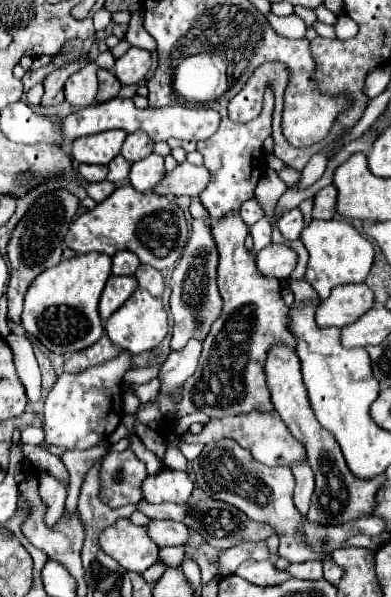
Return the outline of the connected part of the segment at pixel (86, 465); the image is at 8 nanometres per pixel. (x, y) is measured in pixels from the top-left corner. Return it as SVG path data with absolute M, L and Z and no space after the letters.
M101 441L85 451L67 451L61 455L61 461L63 465L67 467L69 471L69 495L67 495L67 513L71 513L75 507L77 507L77 499L79 499L79 491L81 491L81 485L83 485L83 479L87 475L87 471L107 453L107 447L109 441Z

